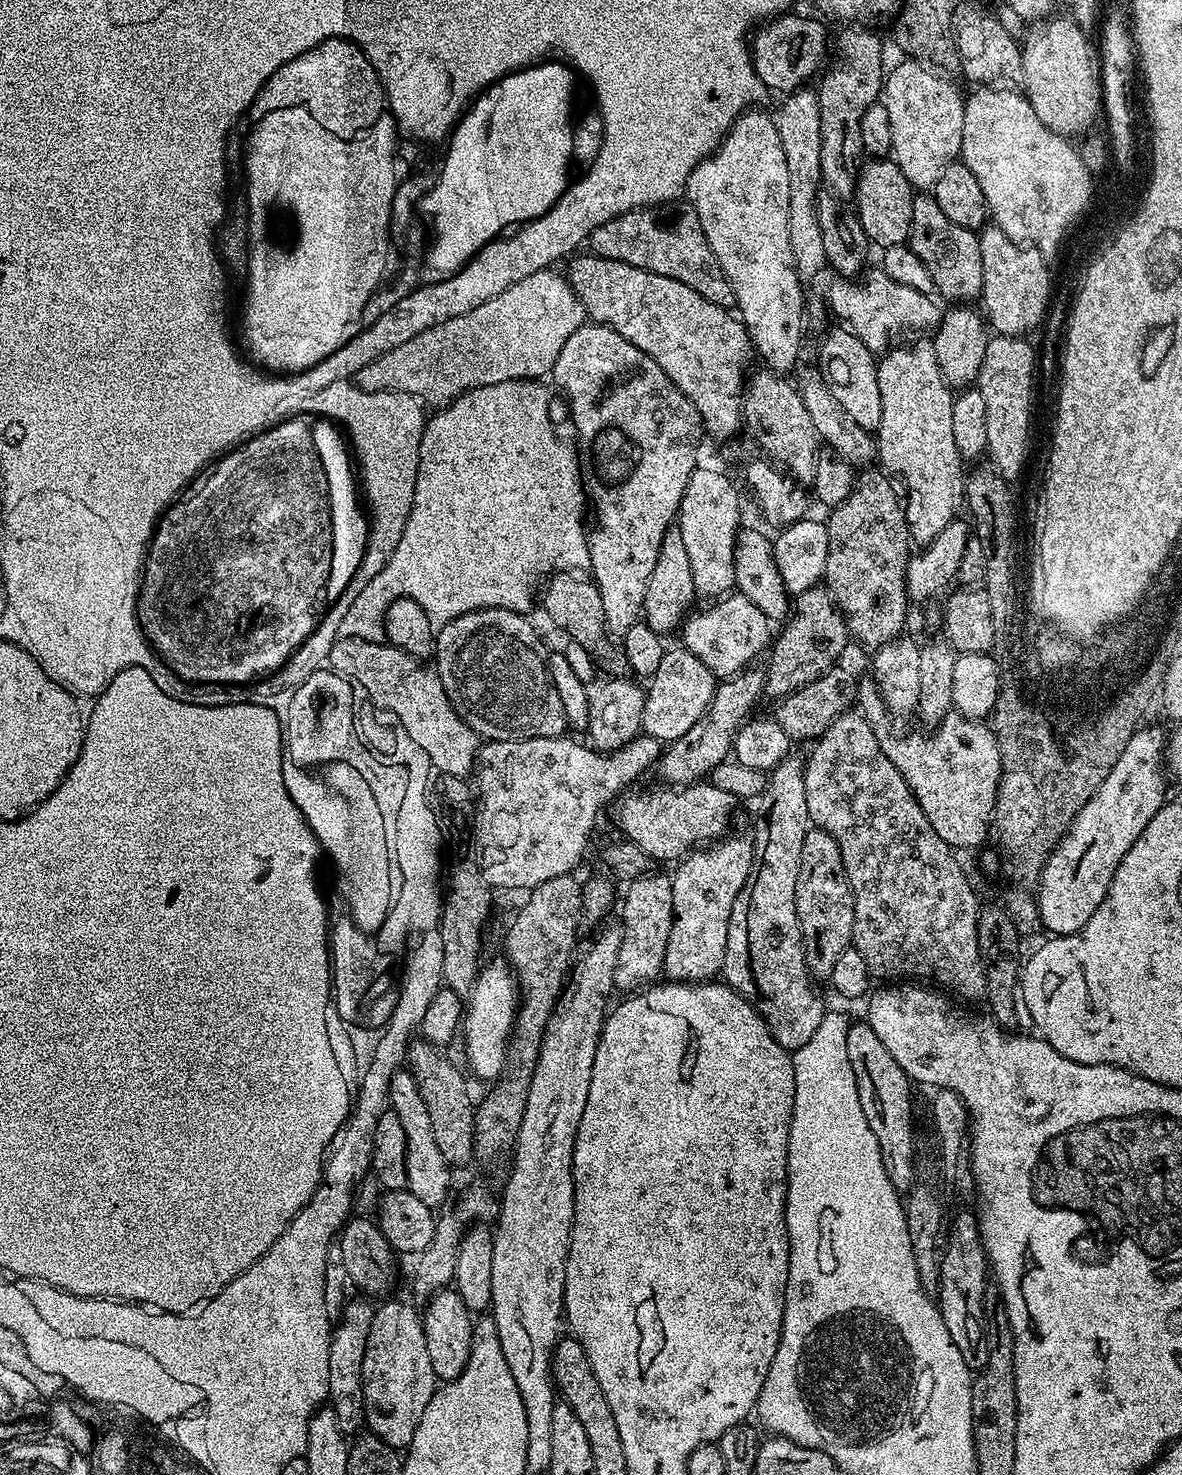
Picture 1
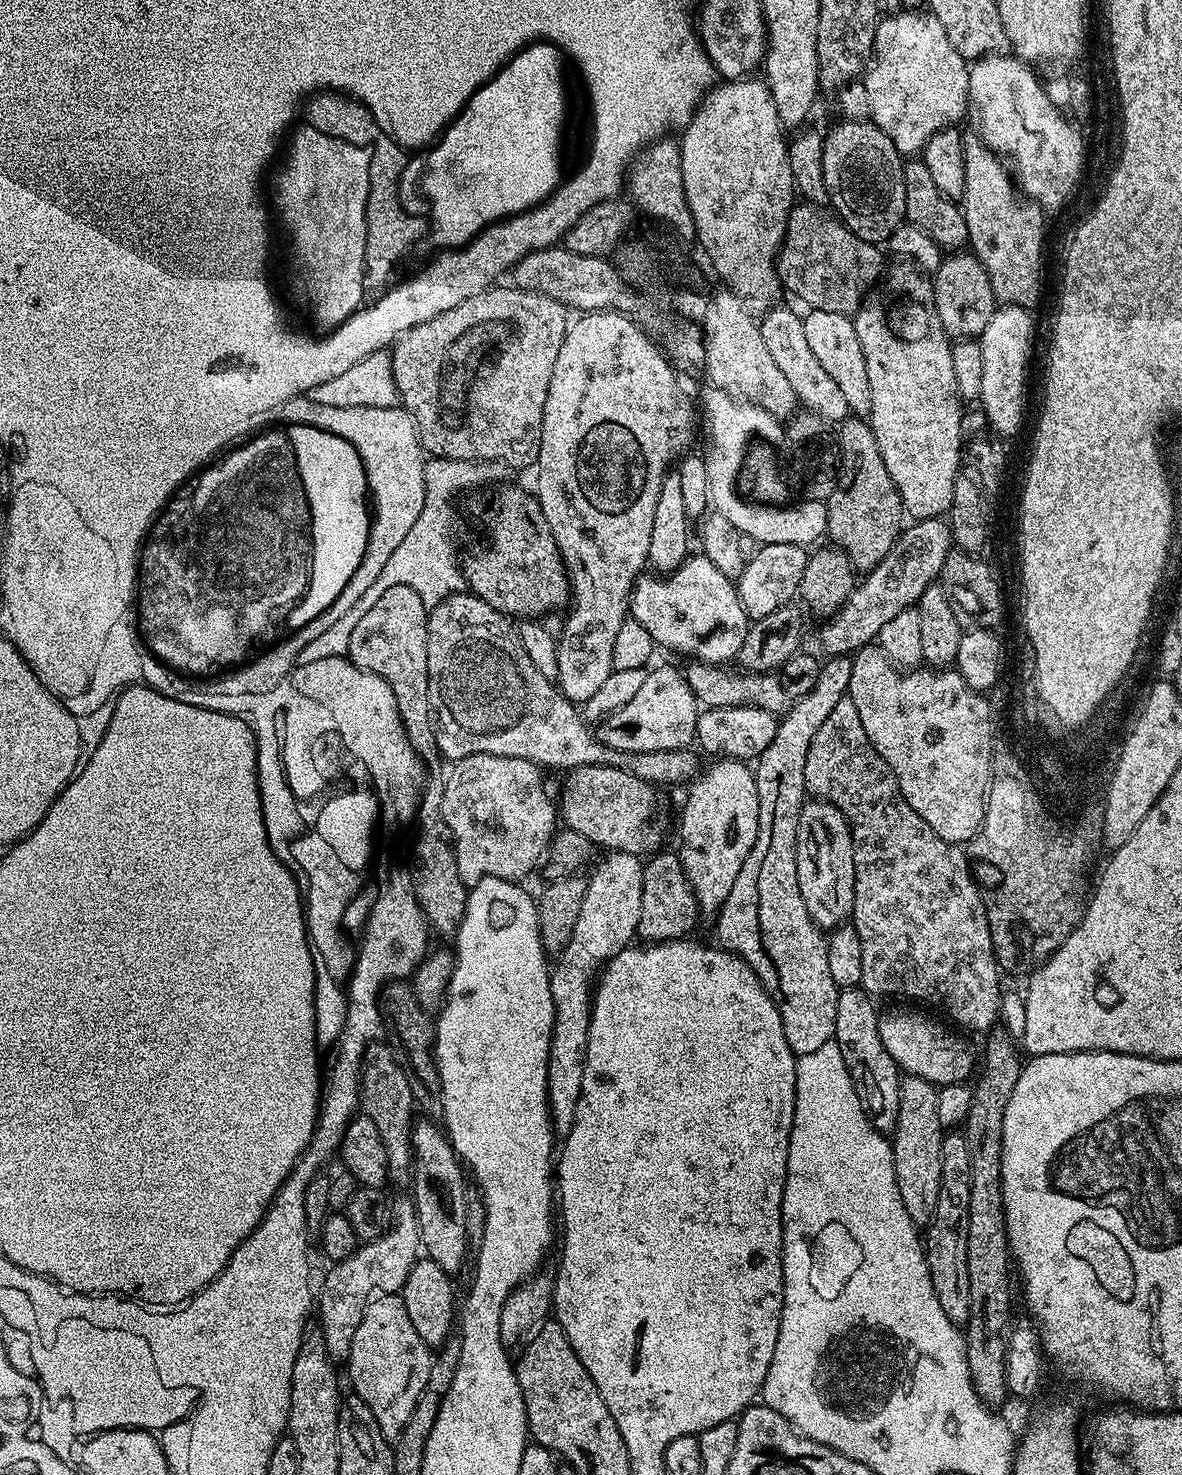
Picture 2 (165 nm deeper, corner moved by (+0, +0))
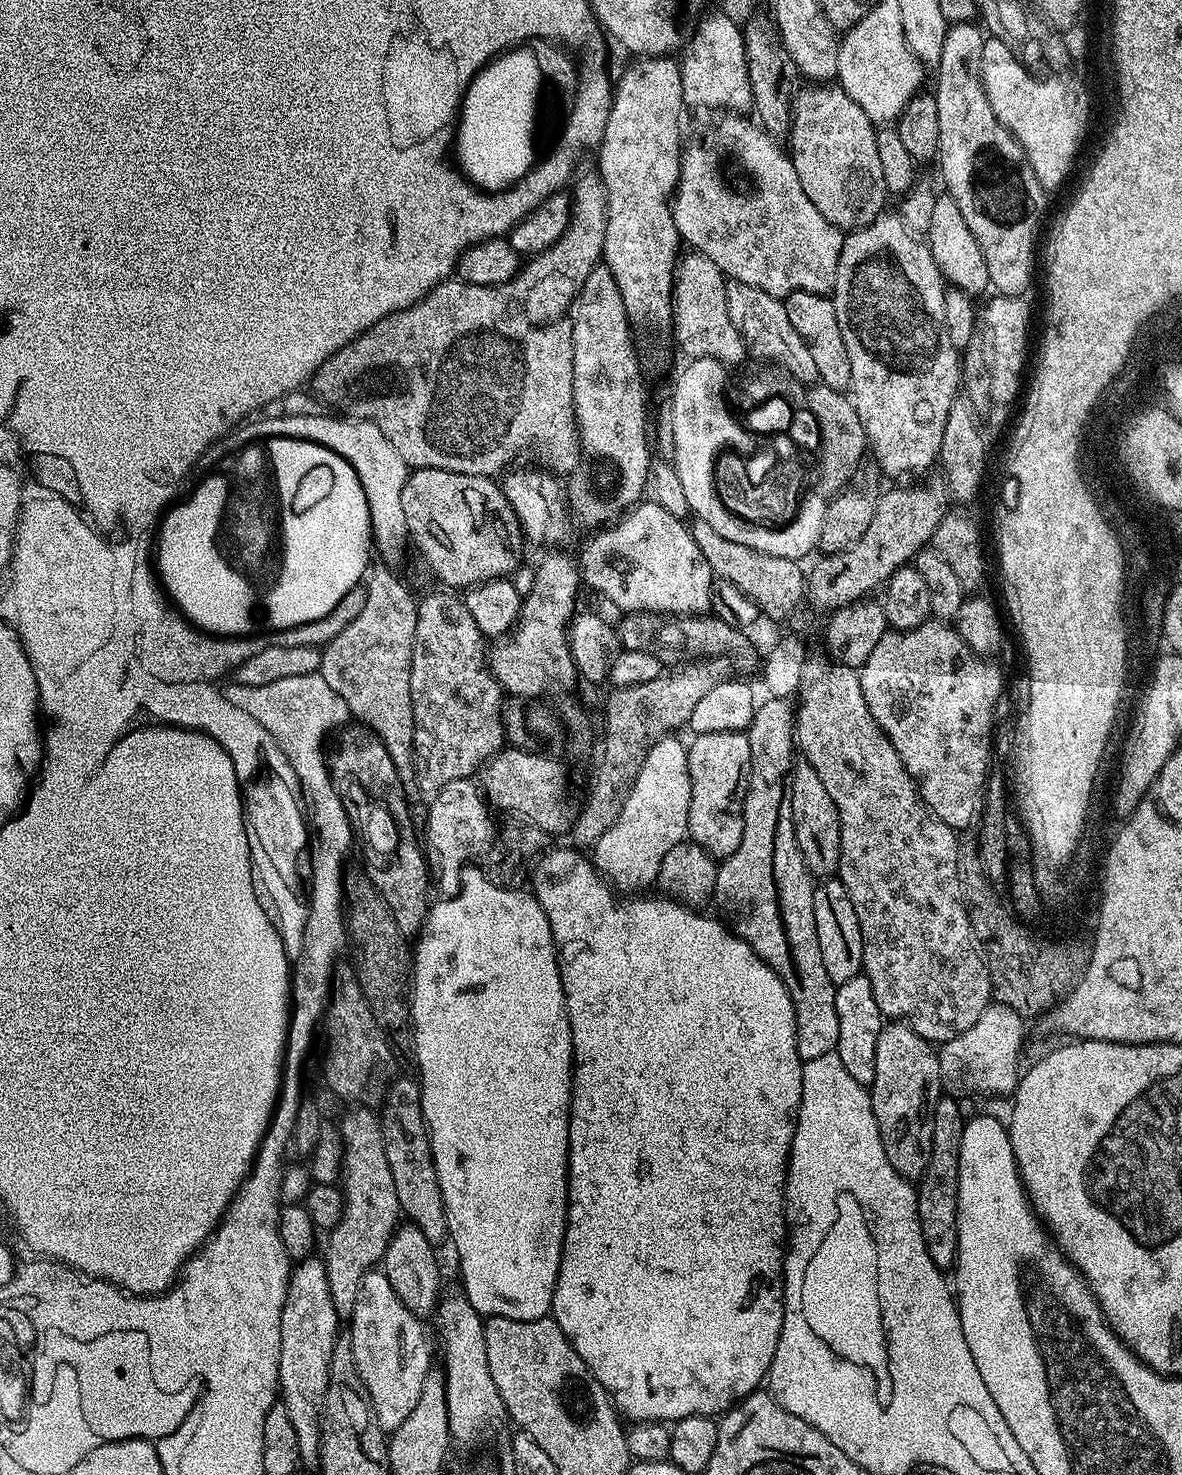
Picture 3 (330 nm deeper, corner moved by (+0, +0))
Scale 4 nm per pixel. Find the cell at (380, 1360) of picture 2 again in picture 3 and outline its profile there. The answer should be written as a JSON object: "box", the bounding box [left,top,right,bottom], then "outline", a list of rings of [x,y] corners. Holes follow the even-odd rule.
{"box":[350,1270,434,1434],"outline":[[[383,1270],[367,1272],[358,1286],[358,1298],[350,1317],[352,1349],[358,1374],[370,1394],[374,1414],[380,1429],[386,1434],[409,1417],[421,1397],[422,1382],[434,1361],[428,1353],[428,1340],[424,1337],[421,1317],[410,1314],[402,1306],[402,1298],[394,1294],[394,1286],[386,1278]]]}

